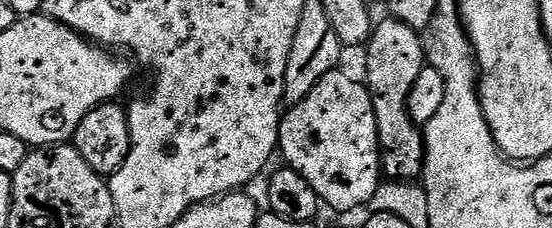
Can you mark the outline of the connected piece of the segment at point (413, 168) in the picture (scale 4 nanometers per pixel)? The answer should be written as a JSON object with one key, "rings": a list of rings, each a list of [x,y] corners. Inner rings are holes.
{"rings":[[[386,16],[383,22],[379,21],[375,25],[370,40],[364,47],[364,53],[364,81],[376,112],[383,175],[390,180],[421,179],[426,164],[426,143],[423,131],[414,125],[408,110],[408,94],[412,92],[412,84],[416,84],[416,76],[420,76],[420,72],[428,64],[423,35],[398,18]]]}

